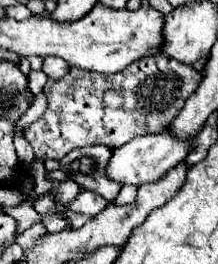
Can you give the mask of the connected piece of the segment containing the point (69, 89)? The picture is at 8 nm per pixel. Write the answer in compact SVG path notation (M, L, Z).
M148 55L136 59L118 73L102 75L72 67L60 81L48 81L44 93L48 97L46 113L34 121L24 137L32 145L38 159L62 159L68 151L88 145L122 147L136 135L160 133L170 127L182 111L186 99L198 89L202 75L186 63L164 55Z

